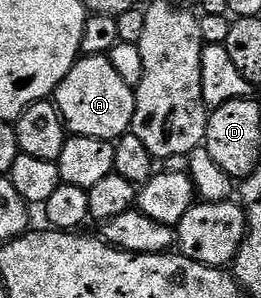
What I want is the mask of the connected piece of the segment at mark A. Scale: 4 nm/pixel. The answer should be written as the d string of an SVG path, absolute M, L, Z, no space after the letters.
M82 56L71 67L69 74L61 80L55 94L55 104L61 117L65 120L65 128L70 134L79 137L94 137L104 141L116 142L133 128L133 116L137 110L135 89L123 81L122 76L112 66L108 56Z

